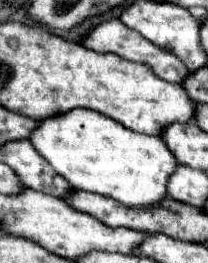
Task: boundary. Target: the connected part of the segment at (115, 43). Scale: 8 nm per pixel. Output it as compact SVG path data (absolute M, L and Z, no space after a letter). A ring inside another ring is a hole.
M108 20L98 24L86 38L84 38L84 46L96 52L110 52L110 54L118 54L120 58L132 60L132 62L144 62L148 66L152 66L154 74L160 76L162 80L168 82L176 82L182 84L186 80L186 74L190 74L190 70L186 68L186 64L182 64L170 50L164 50L156 44L152 44L150 40L146 40L144 36L140 36L136 30L130 30L128 26L124 26L120 20Z

